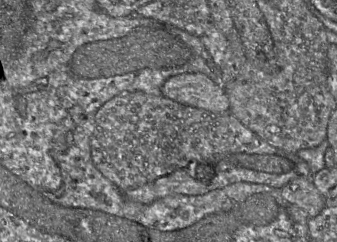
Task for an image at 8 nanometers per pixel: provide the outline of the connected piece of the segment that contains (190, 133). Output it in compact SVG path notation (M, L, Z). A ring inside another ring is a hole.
M128 92L117 95L107 101L98 110L95 117L95 131L91 140L91 157L95 167L113 184L117 186L120 192L129 200L142 204L151 204L156 200L171 195L203 195L209 191L221 189L228 185L238 182L248 182L264 184L275 189L281 189L284 185L294 179L312 179L312 174L308 164L299 158L297 154L288 153L275 148L262 140L250 129L245 127L231 112L213 113L200 108L195 108L180 104L164 96L155 96L144 92ZM199 164L210 164L214 167L215 175L209 181L200 181L196 178L196 167Z

